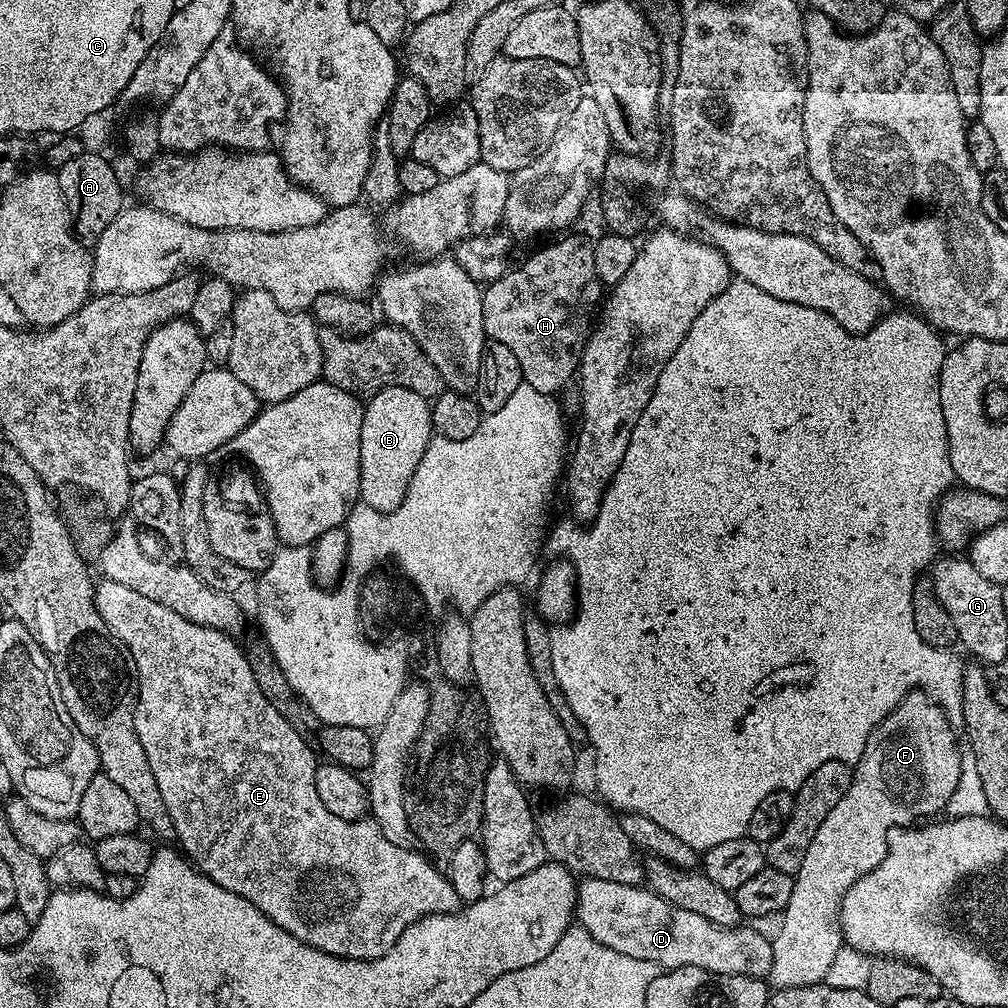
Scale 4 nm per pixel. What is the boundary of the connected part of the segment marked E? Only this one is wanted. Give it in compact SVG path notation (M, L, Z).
M107 578L101 581L101 584L99 581L95 585L98 614L102 614L106 626L110 626L112 633L130 650L138 670L140 697L136 699L136 717L134 718L134 726L138 730L138 742L142 742L142 750L146 750L150 770L155 780L158 781L158 790L162 790L162 802L166 802L166 810L172 819L172 825L176 831L175 839L180 840L179 847L183 855L205 876L208 876L218 886L258 906L258 910L262 910L266 918L270 918L278 927L286 930L302 943L312 948L321 948L324 952L335 956L344 956L347 960L378 958L386 954L386 950L390 950L390 946L394 946L394 942L402 938L406 926L418 922L418 918L430 914L454 912L461 907L462 902L454 886L441 869L439 872L435 868L437 865L431 859L425 858L419 851L418 853L412 852L416 850L411 847L390 842L390 838L386 838L386 834L378 830L376 821L371 818L358 820L338 818L338 814L330 814L330 810L322 806L322 798L318 798L318 786L316 785L317 753L298 736L297 730L294 730L283 714L266 700L266 694L258 688L258 681L254 678L245 649L241 645L236 645L232 641L235 639L229 633L190 622L182 618L182 614L174 614L174 610L150 598L142 598L142 594L138 594L138 590L130 590L130 586L122 586Z

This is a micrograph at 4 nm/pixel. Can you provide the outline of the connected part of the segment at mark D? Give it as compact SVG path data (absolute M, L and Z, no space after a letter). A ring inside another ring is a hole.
M581 879L576 889L574 916L578 924L580 920L581 926L592 935L589 937L595 943L610 950L618 950L618 954L626 954L630 958L642 958L664 970L698 966L714 974L764 978L772 965L772 941L767 935L764 937L762 933L755 932L752 928L744 928L745 926L722 928L702 918L702 914L690 914L690 910L682 910L666 902L647 886Z

